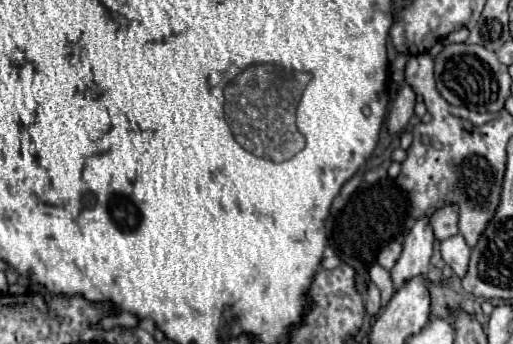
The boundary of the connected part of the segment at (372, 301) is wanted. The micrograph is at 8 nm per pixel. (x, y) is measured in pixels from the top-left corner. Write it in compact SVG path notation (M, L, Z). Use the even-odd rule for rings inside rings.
M371 282L369 290L367 290L367 300L365 300L365 308L369 316L377 316L377 312L381 310L381 302L379 302L379 290L377 286Z

